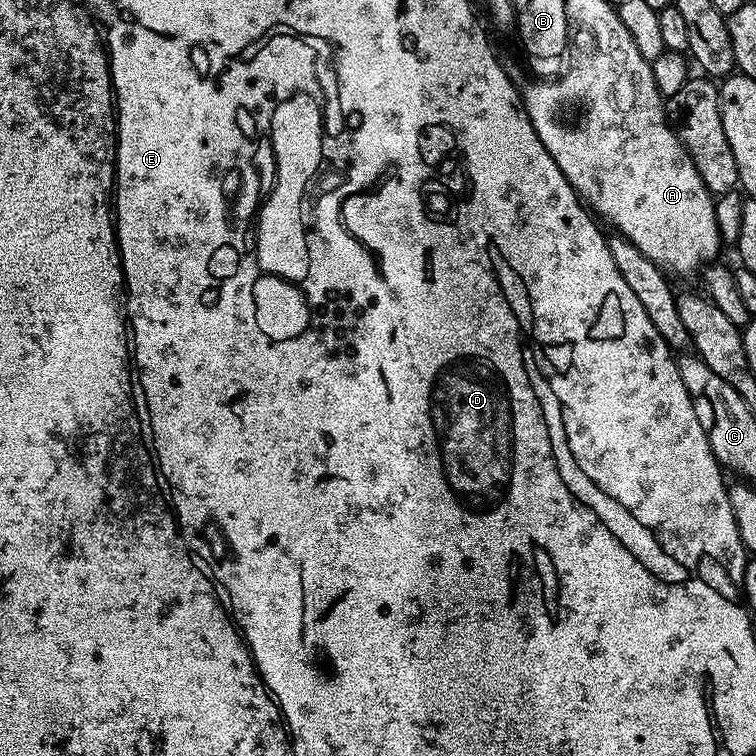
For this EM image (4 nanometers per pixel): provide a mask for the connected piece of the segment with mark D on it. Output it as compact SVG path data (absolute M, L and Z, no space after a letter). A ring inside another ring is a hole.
M452 352L452 356L456 356L456 368L440 380L440 392L436 392L436 424L440 424L442 451L448 464L444 474L469 505L494 506L500 496L512 496L512 480L516 480L516 400L512 400L512 384L500 372L500 364L484 352Z

